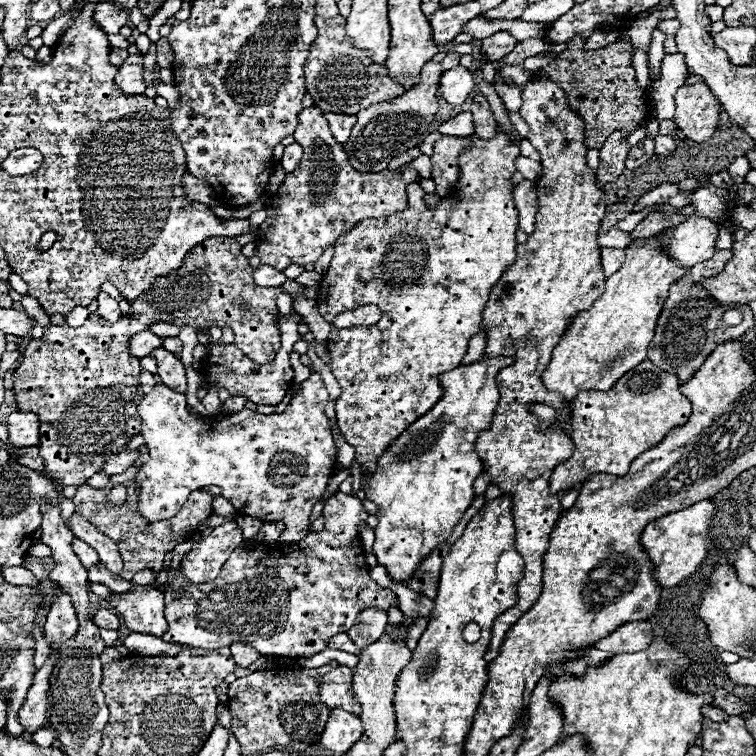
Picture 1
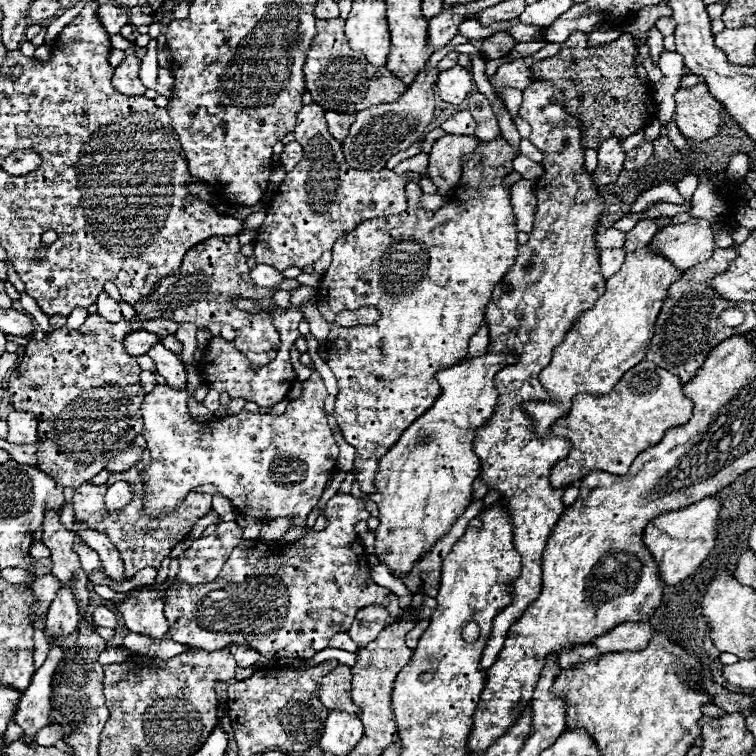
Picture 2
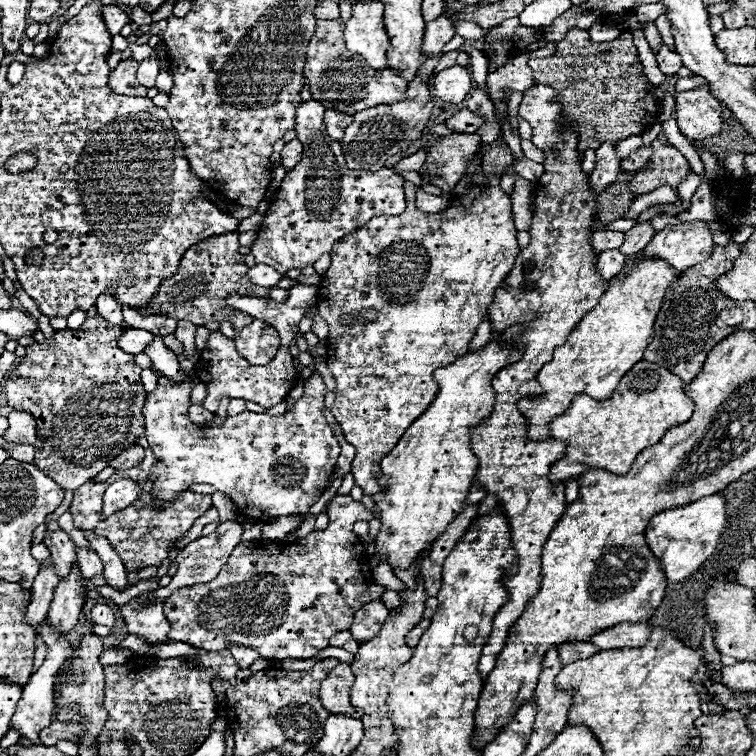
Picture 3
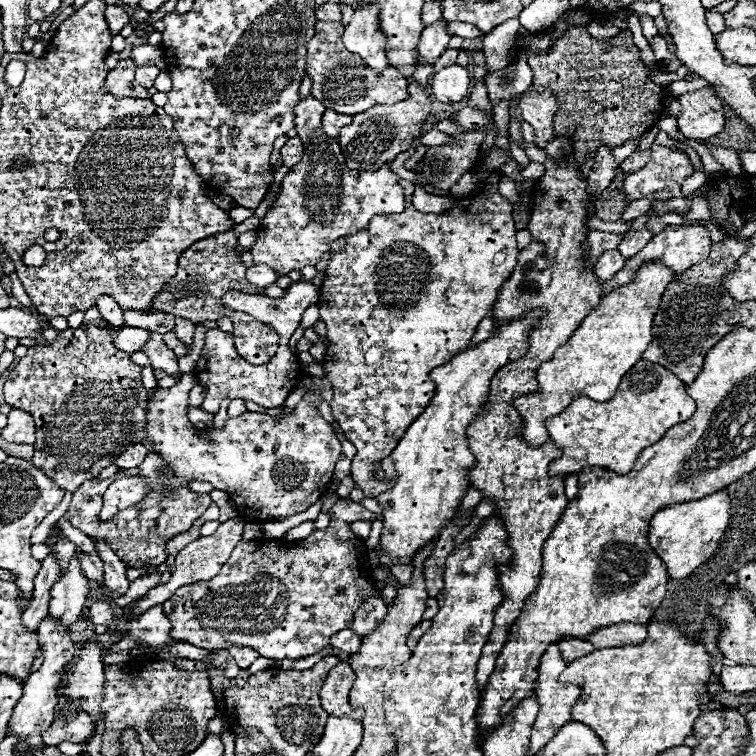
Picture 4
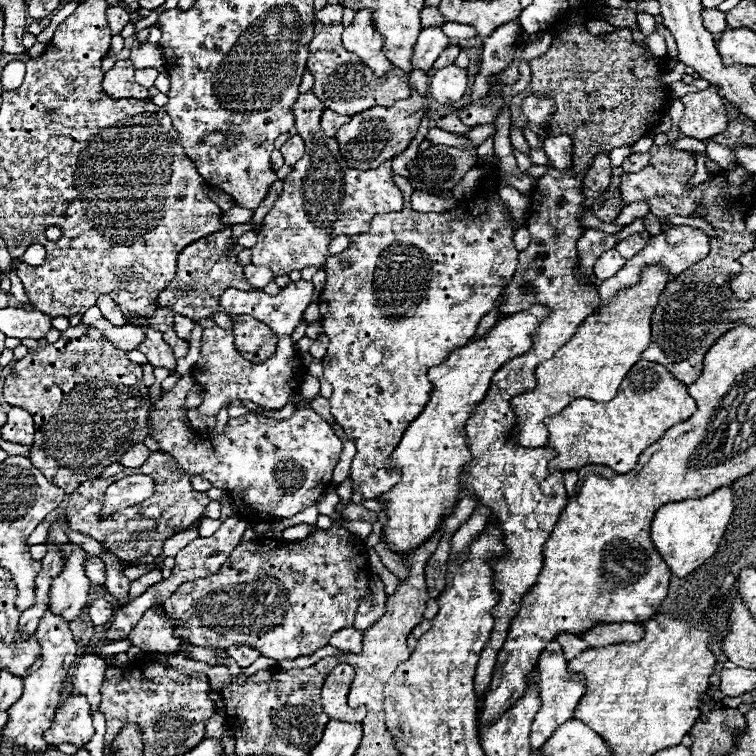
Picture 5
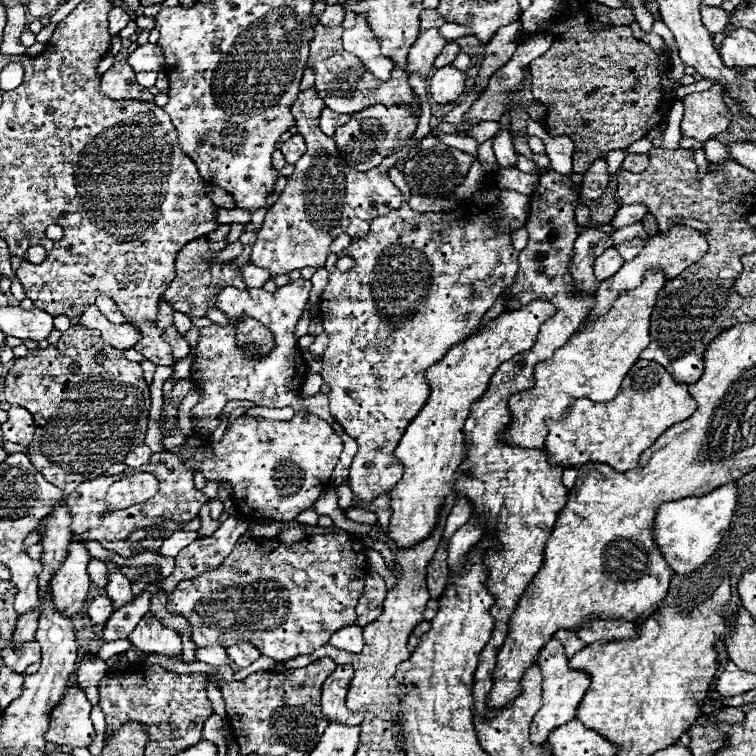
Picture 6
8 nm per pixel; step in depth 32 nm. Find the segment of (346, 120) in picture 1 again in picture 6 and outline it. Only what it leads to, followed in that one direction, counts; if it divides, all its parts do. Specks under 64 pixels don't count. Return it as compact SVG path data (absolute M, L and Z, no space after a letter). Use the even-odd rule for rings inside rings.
M324 108L322 116L320 116L320 128L322 128L322 132L326 136L334 136L336 128L340 128L342 124L346 124L348 120L350 120L348 114L336 114L330 108Z

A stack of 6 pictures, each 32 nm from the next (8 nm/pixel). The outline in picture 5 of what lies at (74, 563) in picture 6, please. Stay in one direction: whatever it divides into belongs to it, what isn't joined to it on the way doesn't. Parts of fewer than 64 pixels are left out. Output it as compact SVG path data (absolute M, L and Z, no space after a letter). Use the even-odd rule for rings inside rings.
M74 546L72 556L66 560L60 576L54 578L50 588L50 610L66 622L76 620L88 600L90 580L84 574L84 556L86 552Z

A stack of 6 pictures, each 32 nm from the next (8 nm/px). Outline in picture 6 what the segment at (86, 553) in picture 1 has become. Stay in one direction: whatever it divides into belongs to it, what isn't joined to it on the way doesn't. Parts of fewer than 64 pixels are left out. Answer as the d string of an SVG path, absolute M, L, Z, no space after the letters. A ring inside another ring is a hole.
M90 558L86 570L88 570L88 576L90 576L90 580L92 580L94 584L98 584L100 588L106 586L108 574L106 574L106 564L104 564L102 560L98 560L98 558Z

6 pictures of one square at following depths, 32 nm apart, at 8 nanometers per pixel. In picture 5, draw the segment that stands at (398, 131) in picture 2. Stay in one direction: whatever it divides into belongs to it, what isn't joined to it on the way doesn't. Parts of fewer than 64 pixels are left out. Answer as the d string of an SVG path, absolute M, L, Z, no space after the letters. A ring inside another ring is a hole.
M414 86L410 88L410 98L406 102L396 102L392 106L374 106L374 108L368 108L366 112L360 112L360 114L354 114L350 124L342 126L336 134L336 140L338 140L338 146L340 146L340 152L342 156L346 158L348 166L350 168L356 168L356 170L374 170L378 168L384 160L390 160L394 158L396 154L404 152L410 142L414 140L418 128L420 128L420 122L430 106L428 98L424 94L420 94Z

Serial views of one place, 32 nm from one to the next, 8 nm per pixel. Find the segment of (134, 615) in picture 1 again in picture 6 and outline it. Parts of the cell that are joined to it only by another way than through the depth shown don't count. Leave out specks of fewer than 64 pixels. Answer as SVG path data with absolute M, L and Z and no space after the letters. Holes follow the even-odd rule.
M146 612L146 616L138 622L128 640L144 654L164 654L164 656L182 654L180 636L168 626L164 626L152 612Z

